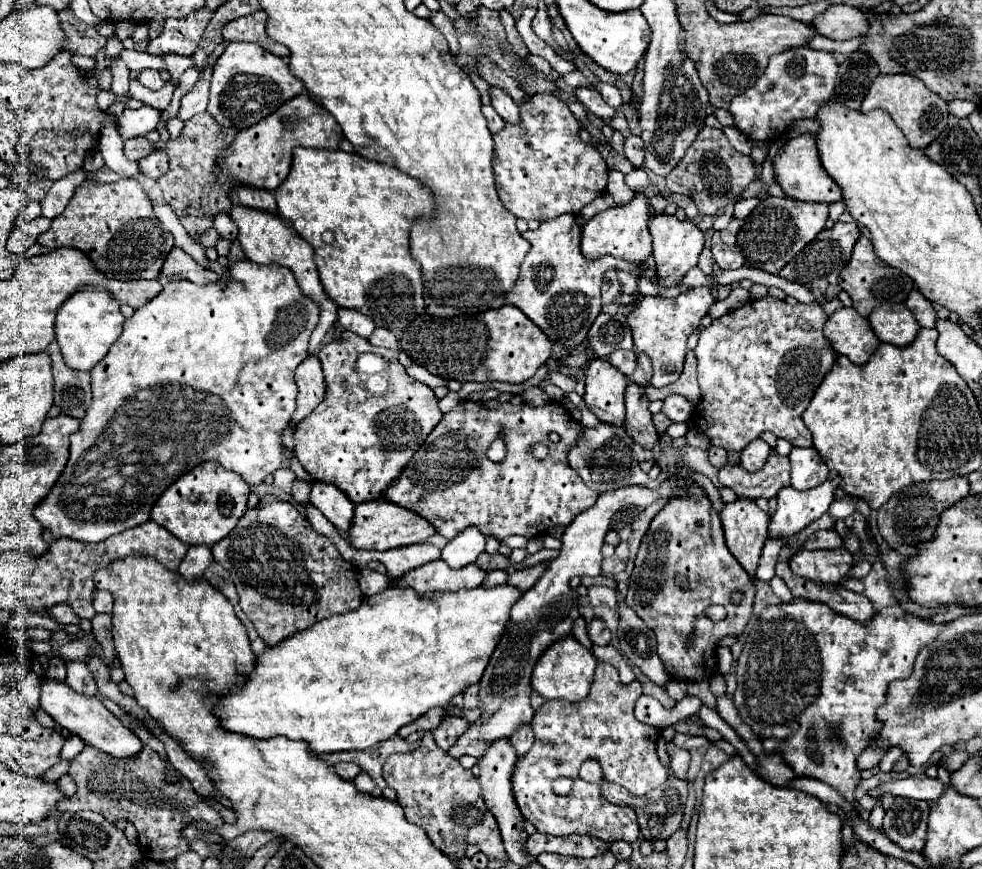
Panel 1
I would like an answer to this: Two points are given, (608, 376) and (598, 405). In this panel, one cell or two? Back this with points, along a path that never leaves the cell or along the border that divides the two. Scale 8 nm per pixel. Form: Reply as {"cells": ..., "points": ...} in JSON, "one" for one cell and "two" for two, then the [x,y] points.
{"cells":"one","points":[[603,391]]}

